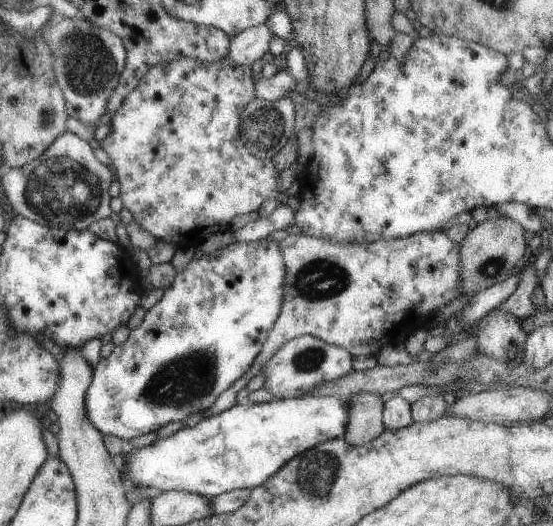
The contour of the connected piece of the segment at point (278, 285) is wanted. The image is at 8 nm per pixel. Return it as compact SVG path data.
M267 237L252 242L231 242L229 245L213 250L211 253L201 254L199 259L191 259L185 270L174 275L174 280L164 290L161 299L145 312L141 324L130 331L127 339L115 346L107 357L101 358L95 369L92 370L92 378L84 395L84 412L91 426L102 435L115 435L123 441L152 431L155 432L166 423L179 422L191 413L207 410L220 393L223 393L249 369L255 356L260 352L261 346L268 336L268 331L279 315L284 290L285 266L280 249L276 241Z

